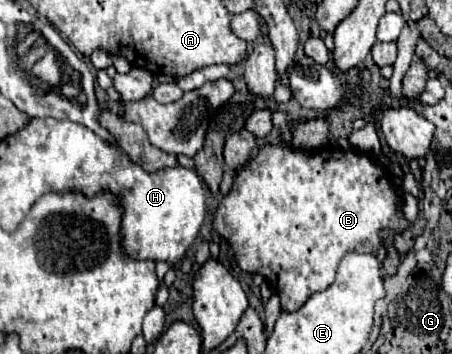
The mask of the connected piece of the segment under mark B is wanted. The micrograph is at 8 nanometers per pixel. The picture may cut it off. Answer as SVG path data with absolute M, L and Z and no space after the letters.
M265 145L237 171L231 191L217 207L213 227L221 237L231 241L239 267L247 273L263 275L271 289L279 291L283 311L297 311L313 293L333 283L337 263L345 253L377 253L381 245L379 229L395 229L401 233L407 227L401 201L401 195L393 191L391 173L363 151L355 153L343 151L341 147L323 147L305 155L293 147Z

